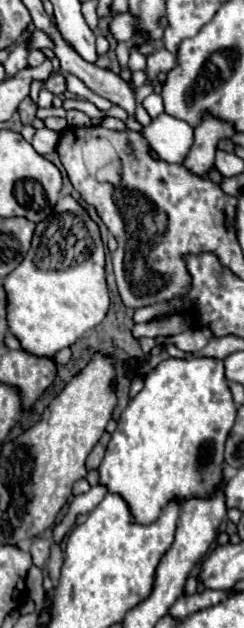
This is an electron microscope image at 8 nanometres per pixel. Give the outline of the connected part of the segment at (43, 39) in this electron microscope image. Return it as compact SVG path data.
M34 29L28 35L28 49L52 49L52 41L46 33L42 33L40 29Z

